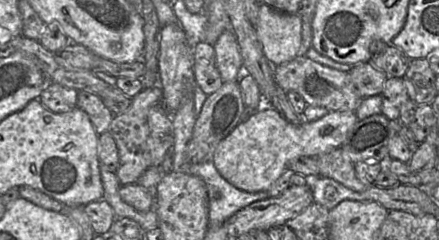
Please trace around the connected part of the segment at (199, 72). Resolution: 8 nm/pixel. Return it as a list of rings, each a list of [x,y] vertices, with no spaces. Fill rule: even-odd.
[[[205,42],[194,46],[194,79],[207,96],[216,92],[223,83],[216,66],[214,48]]]

